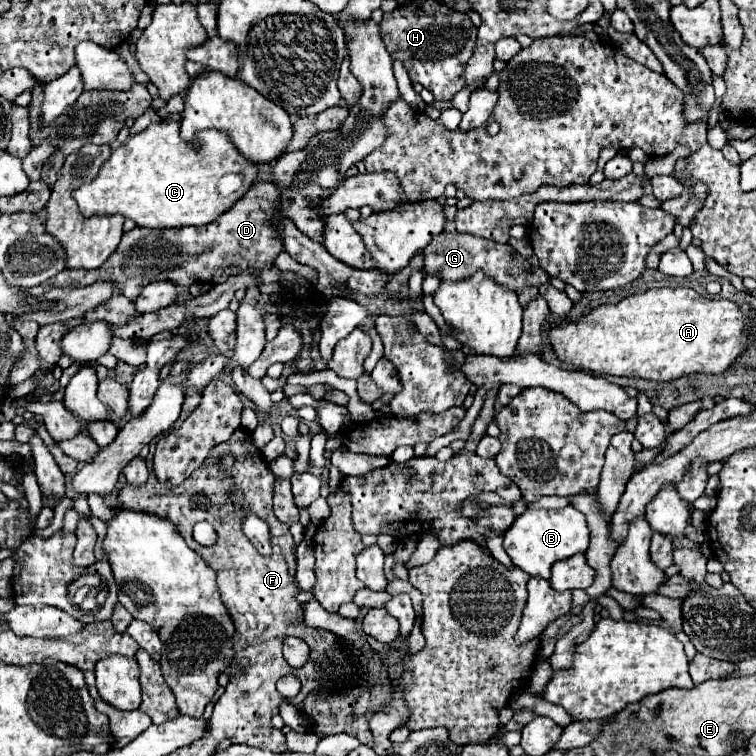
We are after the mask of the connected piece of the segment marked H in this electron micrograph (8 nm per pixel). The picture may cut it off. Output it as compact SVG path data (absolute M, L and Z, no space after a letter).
M436 3L432 15L418 15L418 11L408 5L396 7L392 13L384 13L380 35L392 59L400 59L410 79L428 89L436 101L450 101L454 93L462 89L462 67L476 45L476 27L466 19L466 13L440 3Z

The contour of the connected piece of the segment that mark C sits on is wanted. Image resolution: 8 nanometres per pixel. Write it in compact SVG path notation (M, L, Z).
M160 121L158 125L150 125L146 131L128 135L126 143L112 151L108 161L100 167L98 175L78 187L72 195L80 207L82 217L94 215L124 215L126 219L136 221L138 227L184 227L184 225L208 225L218 215L228 211L238 199L246 195L250 185L256 179L258 167L244 159L238 149L226 139L220 131L202 131L202 145L194 149L180 137L178 121Z

